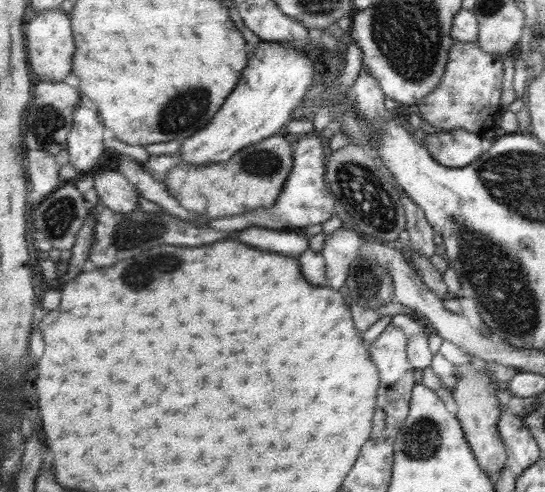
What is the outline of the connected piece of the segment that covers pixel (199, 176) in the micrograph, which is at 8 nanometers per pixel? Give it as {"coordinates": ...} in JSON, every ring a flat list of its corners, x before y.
{"coordinates":[[275,135,244,148,228,162,190,166,183,163,164,180,170,185,172,194,180,199,184,207,209,219,238,216,260,208,274,208,288,184,288,178,295,170,294,139,285,135]]}

